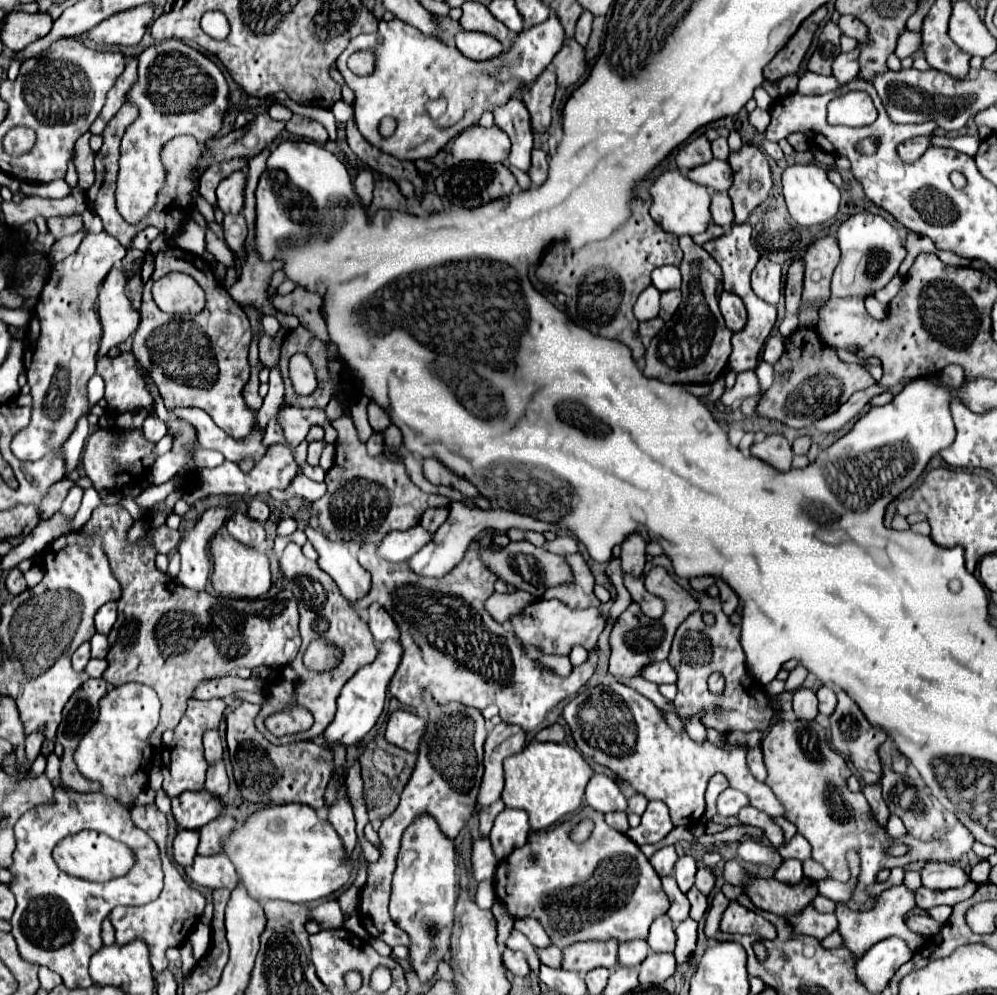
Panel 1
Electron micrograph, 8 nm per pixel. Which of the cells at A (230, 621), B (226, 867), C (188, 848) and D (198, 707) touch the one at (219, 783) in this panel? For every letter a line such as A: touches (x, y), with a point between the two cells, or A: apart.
A: apart
B: apart
C: apart
D: touches (206, 775)

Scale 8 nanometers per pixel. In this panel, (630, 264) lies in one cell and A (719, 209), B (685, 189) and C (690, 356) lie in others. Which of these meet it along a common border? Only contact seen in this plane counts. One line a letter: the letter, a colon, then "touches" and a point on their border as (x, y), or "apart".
A: apart
B: touches (658, 223)
C: touches (681, 251)

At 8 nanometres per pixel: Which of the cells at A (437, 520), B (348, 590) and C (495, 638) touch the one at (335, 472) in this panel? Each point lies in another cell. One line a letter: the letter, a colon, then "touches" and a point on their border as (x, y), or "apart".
A: touches (430, 507)
B: touches (330, 536)
C: touches (369, 542)

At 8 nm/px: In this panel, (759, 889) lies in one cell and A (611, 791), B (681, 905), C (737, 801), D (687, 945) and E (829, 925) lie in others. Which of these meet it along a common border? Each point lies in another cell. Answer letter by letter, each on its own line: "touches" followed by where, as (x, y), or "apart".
A: apart
B: apart
C: apart
D: apart
E: touches (798, 913)

